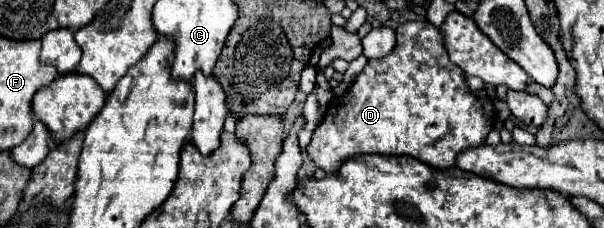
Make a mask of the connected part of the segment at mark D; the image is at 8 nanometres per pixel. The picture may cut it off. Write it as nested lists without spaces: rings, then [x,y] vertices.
[[[409,21],[409,23],[403,23],[403,25],[397,27],[397,45],[395,45],[393,51],[387,57],[383,57],[383,59],[369,59],[369,63],[357,75],[357,79],[351,83],[351,87],[343,95],[333,97],[333,101],[329,103],[329,109],[327,109],[327,115],[325,115],[323,123],[313,133],[313,139],[311,139],[309,147],[307,147],[307,153],[313,159],[313,163],[319,169],[323,169],[327,175],[335,175],[339,171],[341,163],[347,161],[347,157],[355,157],[359,153],[361,155],[409,155],[413,159],[419,159],[421,163],[427,163],[433,169],[449,169],[449,167],[455,165],[455,157],[457,157],[459,151],[469,149],[469,147],[479,147],[479,145],[485,143],[485,137],[493,129],[493,123],[495,123],[495,107],[493,107],[491,97],[487,95],[485,89],[471,91],[467,87],[465,73],[459,67],[455,67],[455,63],[451,63],[451,59],[447,55],[447,49],[443,45],[441,31],[435,25],[431,25],[429,21]]]

